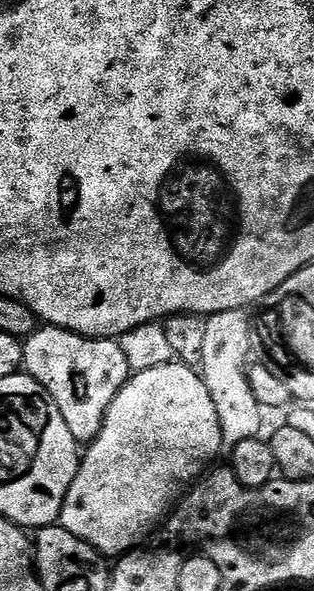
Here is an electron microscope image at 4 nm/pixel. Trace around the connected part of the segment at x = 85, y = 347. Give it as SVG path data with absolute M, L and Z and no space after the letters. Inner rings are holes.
M49 325L39 326L37 331L26 336L22 344L22 365L25 374L37 381L50 394L52 401L56 401L56 409L60 409L64 422L79 445L93 443L104 425L112 401L116 401L120 389L124 389L124 385L130 380L132 374L128 358L124 355L124 349L118 341L86 339L82 335Z

